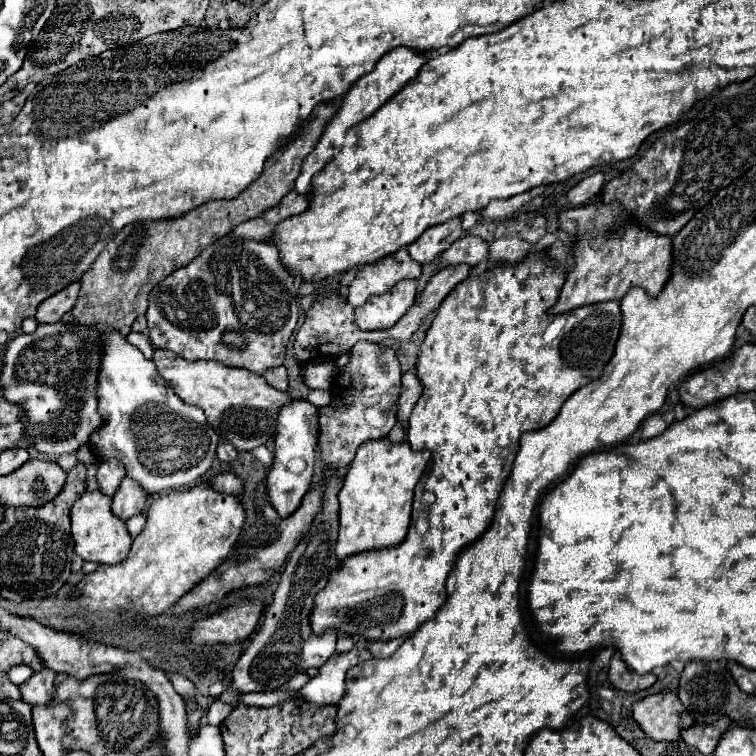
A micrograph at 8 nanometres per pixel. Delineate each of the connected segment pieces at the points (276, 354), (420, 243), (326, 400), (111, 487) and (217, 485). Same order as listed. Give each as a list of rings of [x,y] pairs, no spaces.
[[[222,237],[220,241],[216,241],[214,245],[206,247],[196,259],[192,259],[186,267],[180,267],[180,271],[176,269],[172,275],[164,277],[148,295],[148,311],[146,311],[146,319],[148,319],[148,337],[154,343],[156,349],[170,349],[176,351],[178,355],[182,355],[184,359],[216,359],[228,367],[244,367],[256,375],[262,375],[266,369],[270,367],[280,367],[284,363],[286,357],[286,347],[290,341],[290,335],[298,323],[298,301],[296,301],[296,277],[292,273],[288,273],[280,261],[278,261],[278,251],[274,245],[266,243],[266,241],[246,241],[246,239],[232,239],[232,237]]]
[[[460,219],[446,221],[442,225],[434,225],[426,229],[412,245],[408,245],[408,253],[418,263],[430,263],[436,255],[444,253],[456,239],[462,237]]]
[[[310,391],[308,401],[316,407],[326,407],[332,403],[332,397],[330,397],[330,391]]]
[[[116,459],[112,461],[104,461],[98,465],[98,471],[96,471],[96,479],[98,479],[98,485],[100,485],[100,491],[108,497],[112,497],[120,485],[120,481],[124,479],[126,471],[124,471],[124,465]]]
[[[220,473],[212,479],[212,485],[216,491],[220,493],[232,493],[232,495],[242,495],[244,491],[244,483],[238,475],[234,473]]]

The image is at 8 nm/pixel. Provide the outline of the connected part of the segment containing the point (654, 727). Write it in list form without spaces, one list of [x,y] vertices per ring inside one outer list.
[[[660,691],[634,703],[634,719],[650,739],[676,741],[680,729],[694,725],[694,717],[684,709],[676,691]]]

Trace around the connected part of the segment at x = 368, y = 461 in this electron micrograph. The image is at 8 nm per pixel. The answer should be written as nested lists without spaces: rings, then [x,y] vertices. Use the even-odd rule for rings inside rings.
[[[388,439],[364,443],[352,461],[344,485],[338,493],[340,531],[336,541],[336,557],[346,559],[354,553],[394,547],[402,543],[410,527],[412,497],[418,479],[428,465],[428,451],[412,451],[408,443],[388,443]]]

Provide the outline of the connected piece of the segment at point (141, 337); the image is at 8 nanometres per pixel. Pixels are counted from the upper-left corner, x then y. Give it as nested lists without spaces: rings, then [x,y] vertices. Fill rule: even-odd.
[[[132,331],[126,339],[128,339],[128,343],[132,343],[134,347],[138,347],[138,349],[144,353],[146,359],[152,359],[152,355],[154,355],[154,347],[152,347],[152,343],[148,341],[148,337],[146,337],[144,333],[134,333],[134,331]]]

